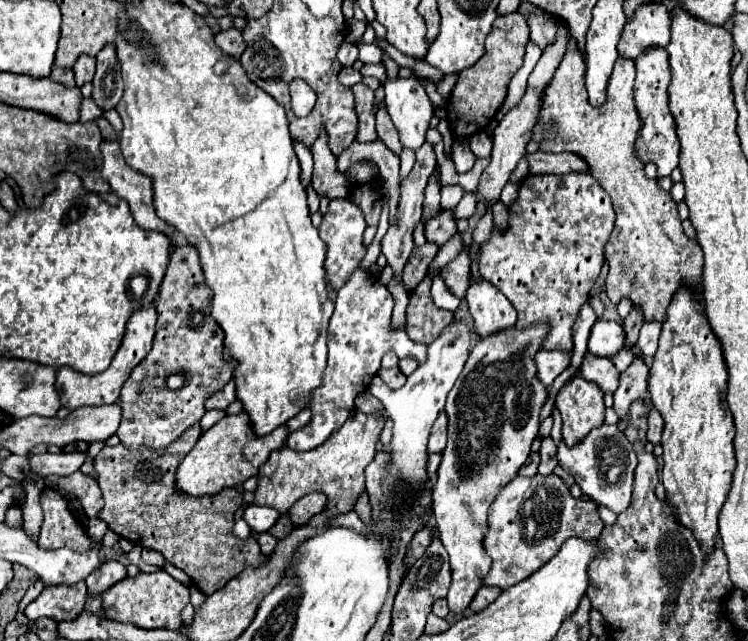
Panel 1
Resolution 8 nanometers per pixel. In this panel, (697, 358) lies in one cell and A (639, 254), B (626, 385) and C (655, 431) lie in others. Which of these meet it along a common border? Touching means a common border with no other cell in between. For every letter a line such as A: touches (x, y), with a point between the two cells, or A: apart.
A: touches (673, 295)
B: touches (647, 381)
C: touches (662, 420)

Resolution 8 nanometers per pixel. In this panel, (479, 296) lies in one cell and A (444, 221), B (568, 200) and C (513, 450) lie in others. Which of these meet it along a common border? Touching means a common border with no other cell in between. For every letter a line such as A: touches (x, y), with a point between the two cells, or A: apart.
A: apart
B: touches (505, 296)
C: touches (495, 333)

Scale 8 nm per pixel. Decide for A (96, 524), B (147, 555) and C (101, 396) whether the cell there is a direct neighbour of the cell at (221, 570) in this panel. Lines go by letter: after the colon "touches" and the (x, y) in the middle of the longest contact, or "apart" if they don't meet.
A: touches (104, 521)
B: touches (157, 552)
C: apart

